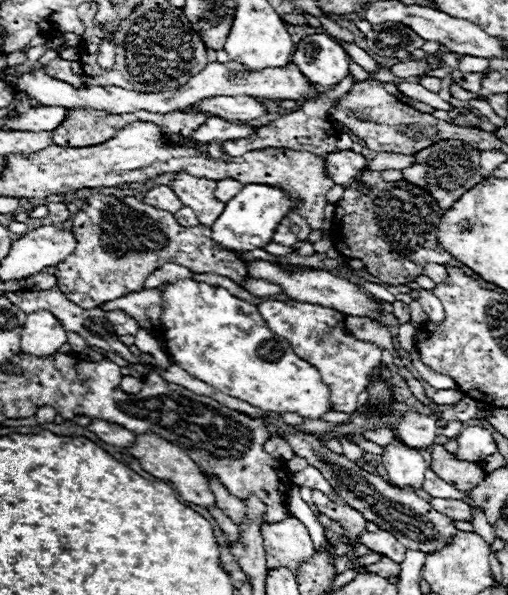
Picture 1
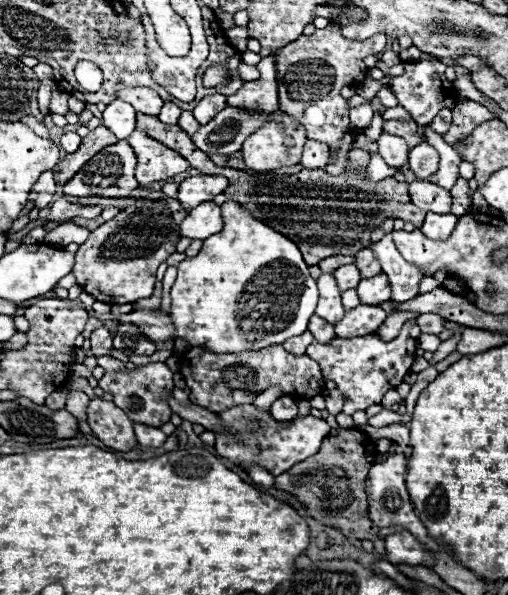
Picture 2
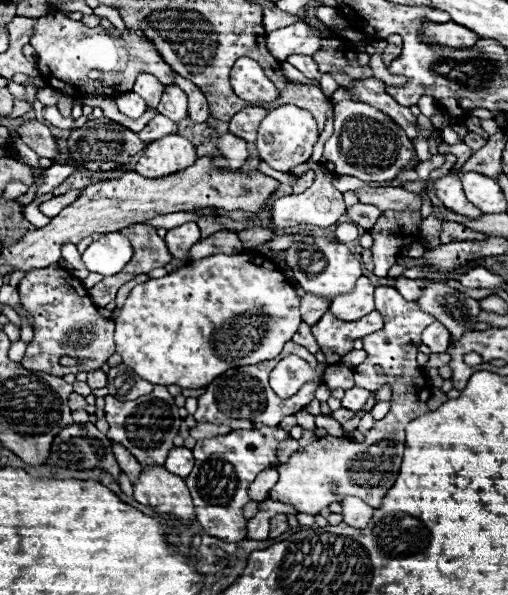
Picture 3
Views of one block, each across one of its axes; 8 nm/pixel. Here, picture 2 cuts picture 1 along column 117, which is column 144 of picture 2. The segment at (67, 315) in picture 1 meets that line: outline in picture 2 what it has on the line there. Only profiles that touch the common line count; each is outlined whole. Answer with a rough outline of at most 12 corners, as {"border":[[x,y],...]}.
{"border":[[134,324],[118,326],[114,348],[132,354],[154,354]]}

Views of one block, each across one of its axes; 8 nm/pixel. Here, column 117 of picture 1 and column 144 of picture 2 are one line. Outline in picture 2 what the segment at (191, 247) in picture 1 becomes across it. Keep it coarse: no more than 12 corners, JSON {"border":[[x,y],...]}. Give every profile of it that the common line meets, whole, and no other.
{"border":[[152,192],[96,228],[72,274],[106,304],[150,298],[188,212]]}

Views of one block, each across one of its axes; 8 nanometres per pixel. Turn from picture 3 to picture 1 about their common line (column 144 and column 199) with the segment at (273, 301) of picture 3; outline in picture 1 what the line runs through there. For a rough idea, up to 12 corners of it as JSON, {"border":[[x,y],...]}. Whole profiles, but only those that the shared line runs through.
{"border":[[190,278],[158,338],[190,376],[318,420],[330,392],[256,306]]}

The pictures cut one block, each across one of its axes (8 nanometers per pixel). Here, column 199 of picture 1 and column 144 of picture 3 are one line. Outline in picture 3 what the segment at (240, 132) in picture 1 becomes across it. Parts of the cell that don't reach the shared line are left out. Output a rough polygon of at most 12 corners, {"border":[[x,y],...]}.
{"border":[[158,114],[138,136],[148,144],[176,134],[178,124]]}

